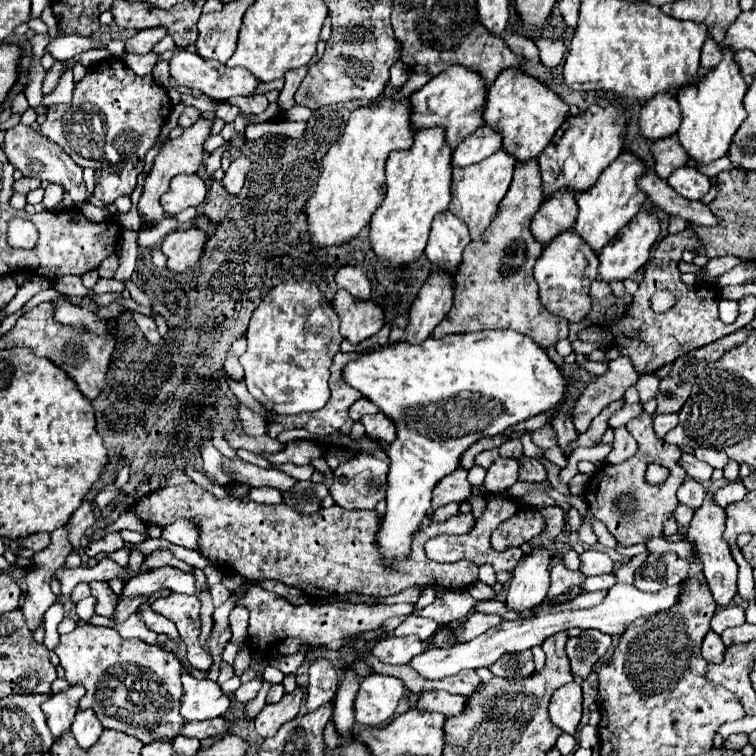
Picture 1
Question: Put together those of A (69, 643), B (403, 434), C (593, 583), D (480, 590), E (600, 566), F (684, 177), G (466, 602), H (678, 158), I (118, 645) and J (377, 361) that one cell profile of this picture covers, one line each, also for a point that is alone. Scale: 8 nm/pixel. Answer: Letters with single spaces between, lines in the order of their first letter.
A I
B J
C
D
E
F
G
H

